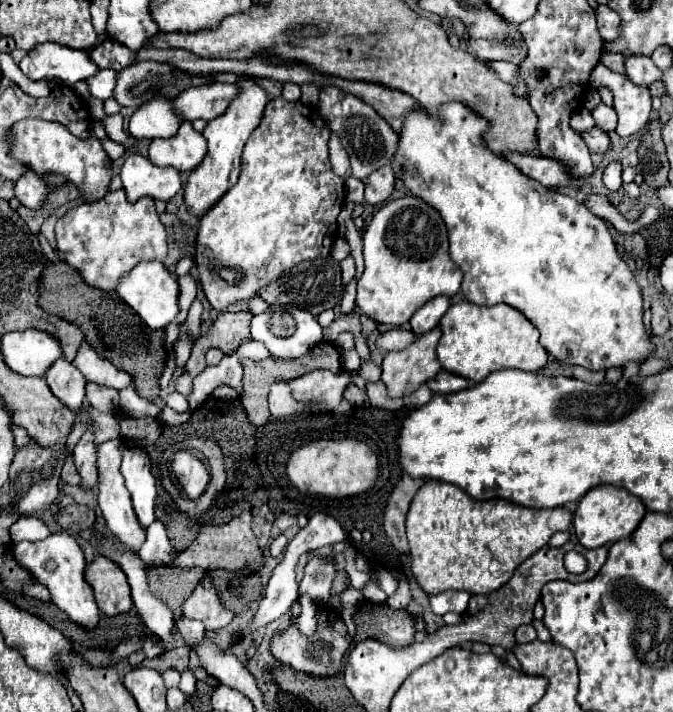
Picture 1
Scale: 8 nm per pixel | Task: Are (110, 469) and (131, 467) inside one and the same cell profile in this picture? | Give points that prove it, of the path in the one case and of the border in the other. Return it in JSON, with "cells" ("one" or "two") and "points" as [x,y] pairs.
{"cells":"two","points":[[125,446],[121,472],[124,476],[138,523],[146,530]]}

